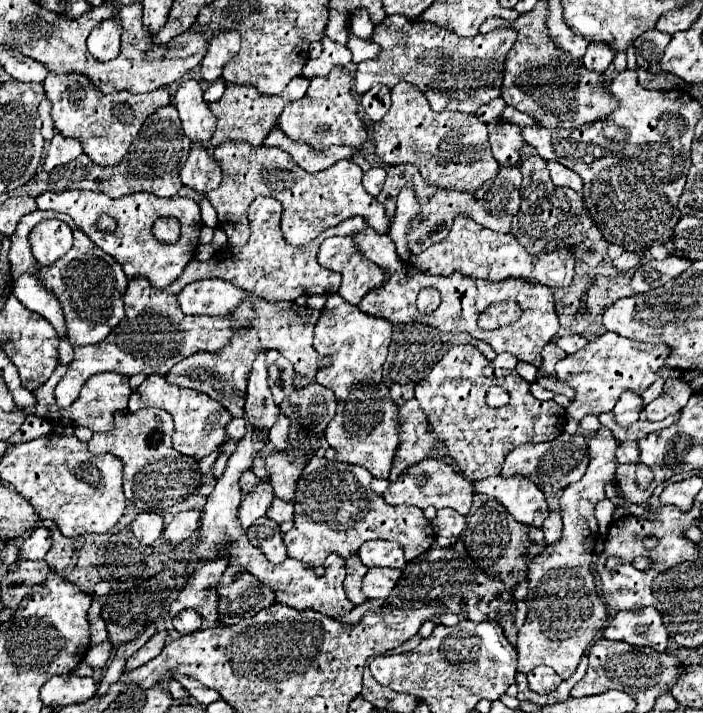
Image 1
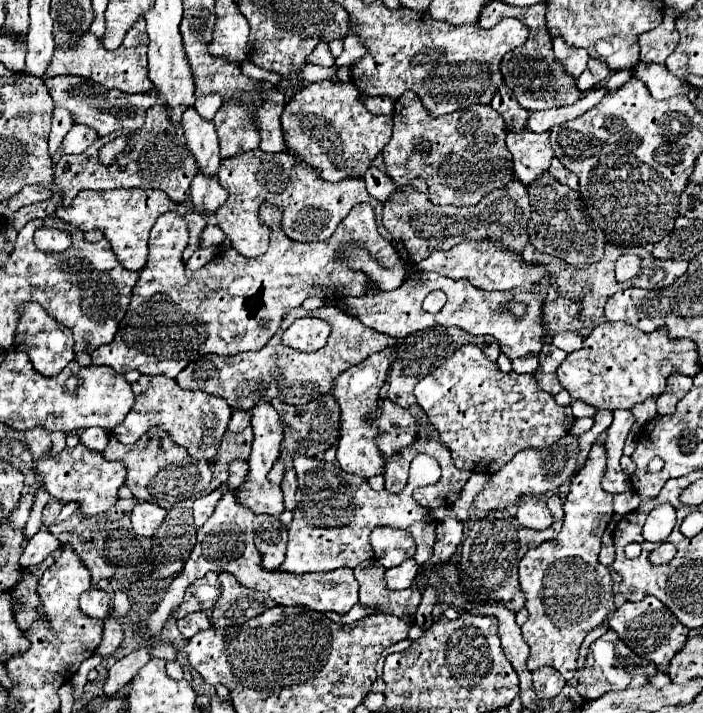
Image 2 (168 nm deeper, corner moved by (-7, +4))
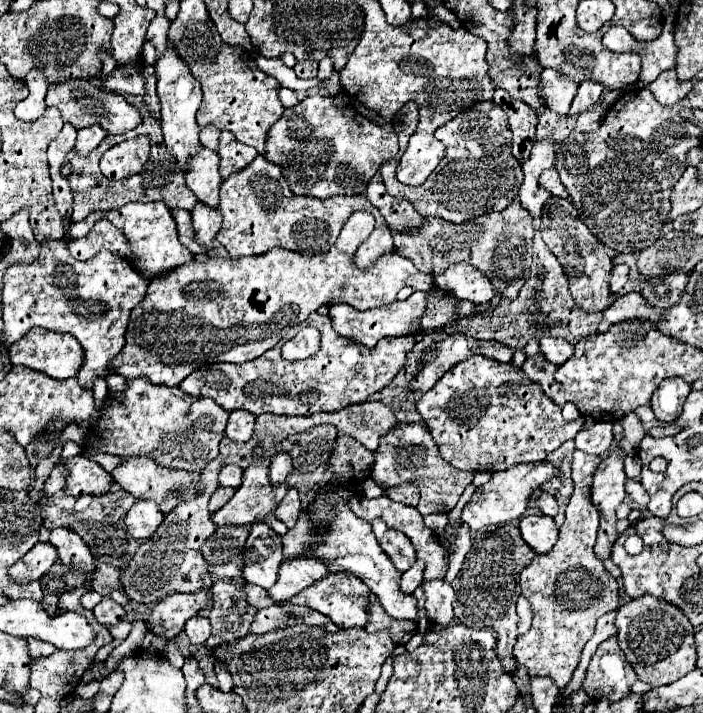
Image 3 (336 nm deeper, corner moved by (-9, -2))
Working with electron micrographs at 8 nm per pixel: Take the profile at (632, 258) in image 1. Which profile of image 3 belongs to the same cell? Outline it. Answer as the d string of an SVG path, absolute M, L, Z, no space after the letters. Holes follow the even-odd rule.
M626 264L614 266L610 274L610 294L618 294L624 288L626 280L628 280L628 266Z

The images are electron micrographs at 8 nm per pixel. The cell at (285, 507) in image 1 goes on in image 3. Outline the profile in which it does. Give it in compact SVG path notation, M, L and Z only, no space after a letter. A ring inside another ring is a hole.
M260 448L254 450L254 462L248 470L244 470L244 480L236 494L212 514L212 522L216 526L240 526L240 524L254 524L256 520L266 518L276 500L272 494L270 478L268 478L268 458L262 456Z

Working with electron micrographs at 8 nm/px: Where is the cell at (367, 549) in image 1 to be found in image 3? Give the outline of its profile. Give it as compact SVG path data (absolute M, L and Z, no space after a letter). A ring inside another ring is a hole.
M380 518L372 520L372 530L374 530L374 536L376 536L378 544L392 558L394 566L400 572L404 572L406 568L410 568L416 562L414 546L412 546L412 542L410 542L410 538L406 534L388 528L386 522L382 522Z

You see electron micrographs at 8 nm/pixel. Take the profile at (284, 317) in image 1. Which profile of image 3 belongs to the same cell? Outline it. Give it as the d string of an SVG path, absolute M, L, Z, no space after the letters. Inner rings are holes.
M314 312L314 314L310 314L308 320L316 320L316 328L320 330L320 350L318 350L316 358L306 358L306 360L298 360L298 362L284 360L280 354L282 344L284 344L284 340L282 340L282 342L278 342L278 346L274 346L274 350L268 350L266 354L262 354L262 358L256 358L254 362L202 366L196 372L192 372L188 378L184 378L180 388L190 396L212 398L218 406L222 406L228 412L248 410L254 416L260 416L264 412L282 414L282 416L312 416L316 412L336 412L340 408L366 402L368 396L386 388L394 380L394 376L402 370L402 366L406 364L406 354L416 344L414 334L408 334L402 338L382 338L374 350L368 350L348 338L340 338L334 332L332 320L328 316L318 316Z

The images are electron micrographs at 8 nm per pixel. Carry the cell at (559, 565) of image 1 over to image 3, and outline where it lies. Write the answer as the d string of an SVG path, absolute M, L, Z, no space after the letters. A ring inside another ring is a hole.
M574 450L574 460L572 460L574 494L566 508L566 520L560 528L560 538L558 538L556 546L552 548L552 552L548 552L544 556L536 556L532 560L532 564L520 574L522 596L526 596L528 602L532 604L534 622L532 622L532 628L524 636L518 636L516 646L514 646L514 656L522 666L526 666L530 676L548 676L554 680L554 684L560 690L564 690L566 684L570 682L570 678L580 662L582 648L594 634L596 620L602 614L618 608L618 582L612 574L606 572L604 564L594 554L600 514L598 514L596 506L590 502L590 484L592 484L592 474L594 474L598 462L600 462L598 456L590 456L582 450Z

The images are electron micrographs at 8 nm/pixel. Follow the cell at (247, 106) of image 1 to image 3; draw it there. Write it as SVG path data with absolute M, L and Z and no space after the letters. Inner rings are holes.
M222 132L218 156L220 156L220 166L218 166L220 178L226 180L230 174L236 174L238 170L246 168L246 164L250 164L258 156L258 150L254 150L252 146L240 144L232 132Z

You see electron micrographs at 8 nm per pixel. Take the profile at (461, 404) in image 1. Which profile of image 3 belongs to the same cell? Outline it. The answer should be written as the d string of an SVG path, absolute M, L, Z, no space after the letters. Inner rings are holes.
M486 356L468 358L466 362L460 362L452 370L448 370L432 390L422 394L422 398L416 402L416 410L420 412L434 442L438 444L440 456L458 470L476 472L498 472L514 464L540 462L550 452L560 448L566 440L574 440L574 436L584 426L582 418L566 422L560 408L550 402L550 398L546 398L536 382L524 378L520 368L512 364L500 364Z

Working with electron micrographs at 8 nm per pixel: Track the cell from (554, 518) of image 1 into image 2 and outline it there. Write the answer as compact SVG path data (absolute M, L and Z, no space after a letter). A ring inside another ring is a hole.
M550 496L550 498L546 500L546 504L548 504L548 508L550 508L550 512L552 512L552 516L554 516L554 520L556 520L556 522L564 518L564 510L562 510L562 500L560 500L558 496Z

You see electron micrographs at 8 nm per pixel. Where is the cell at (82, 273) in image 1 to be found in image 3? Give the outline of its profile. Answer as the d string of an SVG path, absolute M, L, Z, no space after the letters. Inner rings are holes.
M66 240L44 242L42 256L36 262L14 264L4 274L2 344L14 344L34 326L72 334L84 348L84 364L76 376L78 384L92 390L94 380L110 372L106 366L122 350L130 312L144 298L146 288L148 280L116 254L98 252L94 258L80 262L70 256Z

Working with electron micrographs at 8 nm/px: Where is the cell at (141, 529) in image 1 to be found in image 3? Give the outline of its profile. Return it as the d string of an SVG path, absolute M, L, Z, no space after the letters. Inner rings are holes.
M136 500L134 506L124 516L124 524L128 532L138 540L150 538L156 532L156 528L162 524L162 520L164 514L150 500Z

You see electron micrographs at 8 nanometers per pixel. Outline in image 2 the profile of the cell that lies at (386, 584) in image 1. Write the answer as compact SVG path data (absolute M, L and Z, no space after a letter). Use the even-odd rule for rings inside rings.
M406 560L400 566L388 568L386 574L384 574L386 588L390 588L390 590L410 588L412 586L412 580L416 578L416 574L418 574L418 564L414 560Z

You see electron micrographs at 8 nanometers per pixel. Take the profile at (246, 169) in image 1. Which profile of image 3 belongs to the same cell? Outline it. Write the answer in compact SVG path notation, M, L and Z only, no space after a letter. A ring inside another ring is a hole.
M256 156L244 170L232 174L228 180L220 186L220 206L222 212L222 230L218 232L216 240L230 252L232 258L242 256L258 256L268 252L270 248L286 248L292 252L308 252L308 254L322 254L328 252L342 226L350 218L352 212L366 210L374 214L376 228L368 239L358 248L354 263L364 269L374 264L382 254L392 252L392 234L382 218L382 214L368 202L364 194L360 196L334 196L328 200L318 200L310 196L296 196L290 192L282 168L270 164L264 156Z

